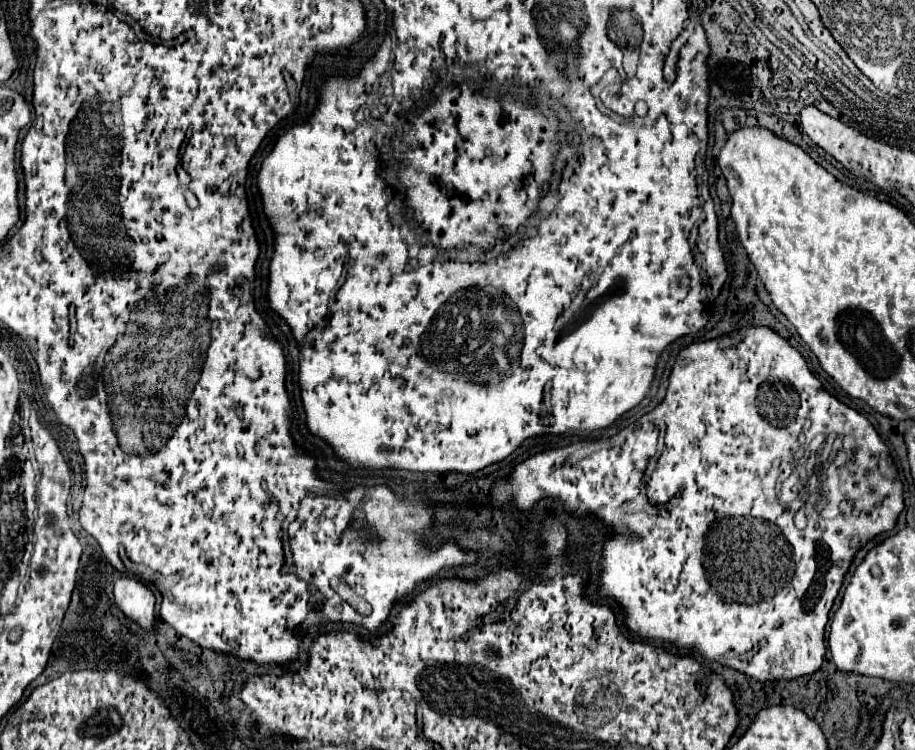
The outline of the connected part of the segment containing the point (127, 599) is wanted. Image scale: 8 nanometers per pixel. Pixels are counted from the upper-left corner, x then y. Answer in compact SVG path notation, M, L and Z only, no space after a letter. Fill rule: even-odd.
M121 576L115 582L115 604L127 618L137 622L143 630L153 632L157 628L155 596L141 580Z

